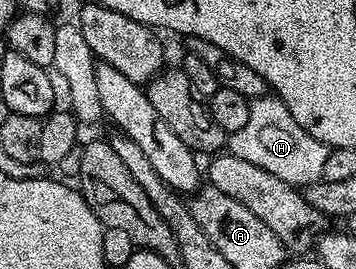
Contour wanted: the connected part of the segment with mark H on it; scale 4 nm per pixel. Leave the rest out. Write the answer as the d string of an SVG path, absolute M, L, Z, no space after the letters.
M275 96L251 99L246 125L230 135L226 146L234 156L250 160L250 164L258 164L258 168L266 168L270 176L278 176L278 180L297 188L323 179L322 168L329 152L329 147L314 140L314 136L310 136L294 116L290 116L290 108L286 108L284 101Z

